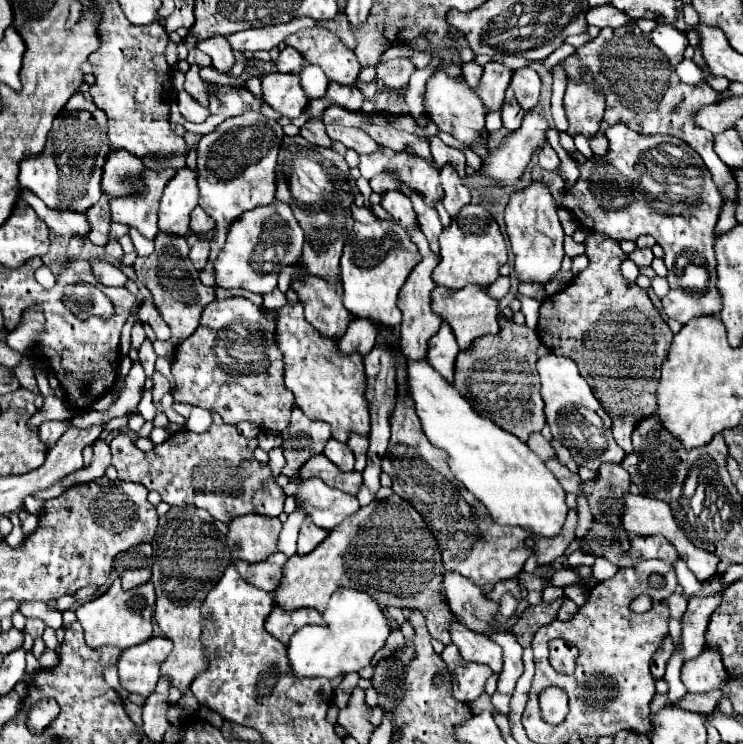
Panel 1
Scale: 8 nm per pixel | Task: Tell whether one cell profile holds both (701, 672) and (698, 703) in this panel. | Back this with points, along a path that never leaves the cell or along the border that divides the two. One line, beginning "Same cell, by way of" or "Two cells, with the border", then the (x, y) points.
Two cells, with the border (688, 692), (692, 694), (707, 694), (714, 690), (722, 690)

